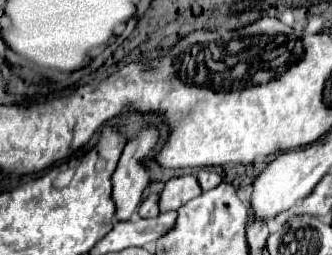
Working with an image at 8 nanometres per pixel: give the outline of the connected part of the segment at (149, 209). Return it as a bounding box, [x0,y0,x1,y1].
[138,196,158,218]

